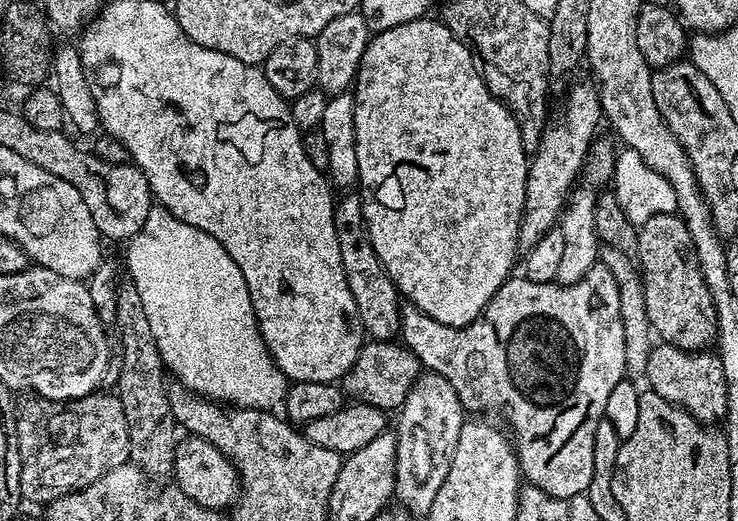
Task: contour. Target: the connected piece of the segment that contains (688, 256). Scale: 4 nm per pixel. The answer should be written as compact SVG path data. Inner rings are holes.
M676 212L654 214L654 218L639 225L635 255L638 257L638 267L644 281L646 314L652 323L653 333L663 343L672 344L675 348L681 348L687 352L707 349L716 339L716 307L710 286L706 284L706 278L702 274L694 238L683 216Z

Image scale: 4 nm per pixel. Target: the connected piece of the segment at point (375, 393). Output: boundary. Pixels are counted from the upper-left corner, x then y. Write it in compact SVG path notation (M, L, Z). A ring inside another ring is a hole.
M372 340L360 349L354 366L350 366L350 370L342 377L342 388L353 401L385 410L399 410L421 374L422 365L419 358L405 348L403 343Z

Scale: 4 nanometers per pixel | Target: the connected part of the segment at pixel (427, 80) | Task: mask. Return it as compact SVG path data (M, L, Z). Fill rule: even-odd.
M421 18L419 20L411 20L405 24L399 24L393 28L388 28L385 32L375 33L369 39L366 50L360 59L358 66L358 74L354 85L354 138L358 146L358 195L364 204L364 213L366 214L366 226L370 230L370 242L374 242L374 250L378 254L378 258L382 262L384 271L388 277L394 282L394 286L399 290L401 297L411 307L422 310L430 318L434 318L434 322L442 322L451 328L464 328L470 322L474 322L484 313L484 308L490 302L490 298L494 298L497 290L504 285L505 280L513 275L512 263L515 262L516 256L518 260L518 249L520 247L520 223L522 222L522 214L524 213L524 199L526 198L526 178L528 177L528 165L530 163L529 153L525 152L522 146L522 134L518 130L518 122L513 118L512 113L508 111L503 100L496 99L492 92L486 86L481 69L478 67L477 61L474 59L474 53L469 50L467 44L460 40L450 31L439 19Z

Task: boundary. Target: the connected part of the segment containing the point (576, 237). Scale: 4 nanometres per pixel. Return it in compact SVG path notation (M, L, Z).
M593 139L588 150L588 158L584 162L584 170L580 173L578 183L573 187L568 203L565 204L564 211L558 221L558 226L562 230L563 253L562 262L558 265L556 280L562 284L578 282L598 263L602 245L594 224L596 197L601 190L607 189L613 183L618 155L615 143L612 145L610 141L600 139Z

